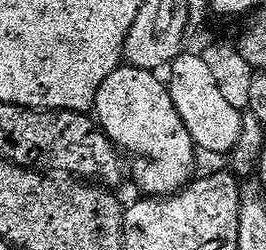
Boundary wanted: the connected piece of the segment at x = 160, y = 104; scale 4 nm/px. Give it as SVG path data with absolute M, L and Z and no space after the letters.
M121 64L98 87L94 117L107 137L114 135L114 139L120 139L119 148L125 154L133 153L148 160L137 167L136 177L145 194L163 198L164 193L176 195L187 186L184 184L192 175L190 167L194 163L196 149L171 101L167 84L156 77L157 74L150 70Z

